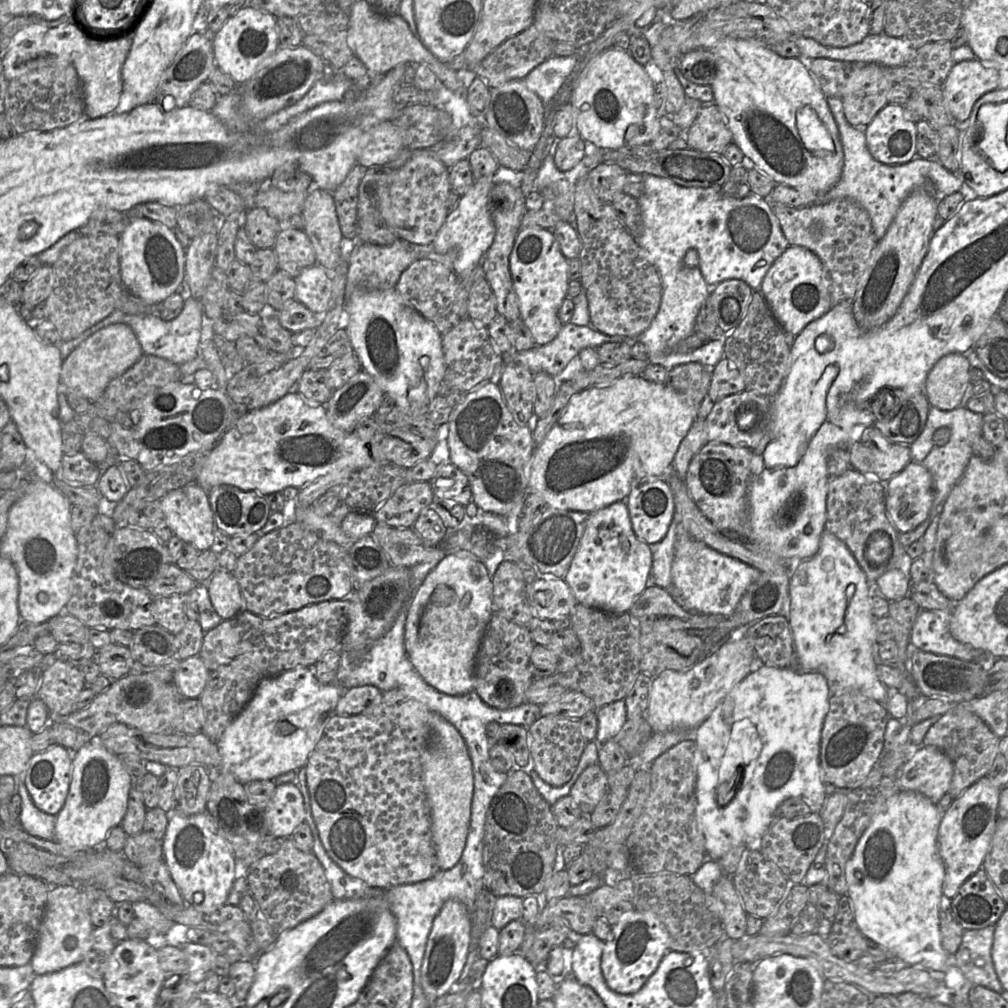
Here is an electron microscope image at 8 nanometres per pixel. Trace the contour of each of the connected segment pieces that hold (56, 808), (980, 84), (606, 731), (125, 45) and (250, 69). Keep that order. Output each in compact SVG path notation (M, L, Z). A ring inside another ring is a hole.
M55 744L29 760L25 785L35 806L57 816L69 792L74 750Z
M977 58L955 63L942 86L944 100L954 120L963 122L970 118L974 104L986 93L998 89L1000 71L983 65Z
M617 700L596 709L596 716L598 727L595 741L600 745L615 739L627 721L625 700Z
M132 37L103 43L91 42L83 53L75 56L73 66L81 82L86 118L107 116L117 108L123 91L121 69L129 53Z
M244 6L229 16L212 40L216 67L232 78L237 85L247 82L278 49L276 18L268 12L250 6Z

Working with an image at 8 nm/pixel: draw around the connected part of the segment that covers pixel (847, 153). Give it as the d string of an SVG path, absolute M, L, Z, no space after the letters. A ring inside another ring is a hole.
M827 97L827 103L839 130L843 147L844 166L839 182L829 191L816 193L819 205L836 199L849 198L861 205L869 214L876 240L882 239L894 220L905 199L916 189L925 185L933 185L937 192L946 197L959 192L964 182L960 173L952 173L945 169L936 159L915 157L908 163L888 165L877 161L866 144L863 128L852 126L846 119L842 99Z

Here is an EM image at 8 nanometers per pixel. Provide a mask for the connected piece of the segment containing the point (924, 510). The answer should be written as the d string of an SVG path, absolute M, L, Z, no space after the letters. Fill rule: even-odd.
M911 460L885 487L886 511L898 533L915 529L927 518L934 500L934 482L922 463Z

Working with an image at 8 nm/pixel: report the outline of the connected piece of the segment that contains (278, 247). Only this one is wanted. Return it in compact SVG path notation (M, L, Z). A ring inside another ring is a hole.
M283 225L273 249L277 257L278 269L293 278L303 269L317 264L313 245L304 229Z

